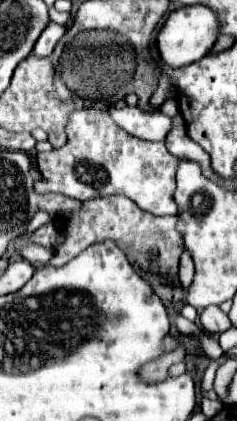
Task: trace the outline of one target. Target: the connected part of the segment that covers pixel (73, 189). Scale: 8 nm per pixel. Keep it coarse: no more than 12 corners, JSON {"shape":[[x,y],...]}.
{"shape":[[97,108],[37,156],[45,190],[177,215],[179,158]]}

